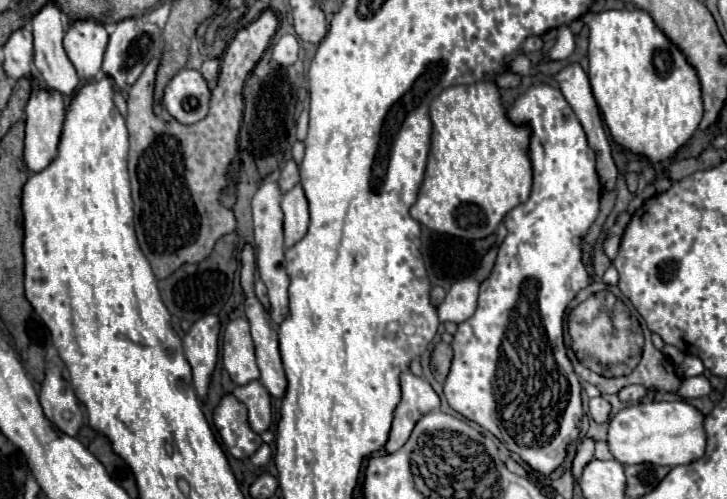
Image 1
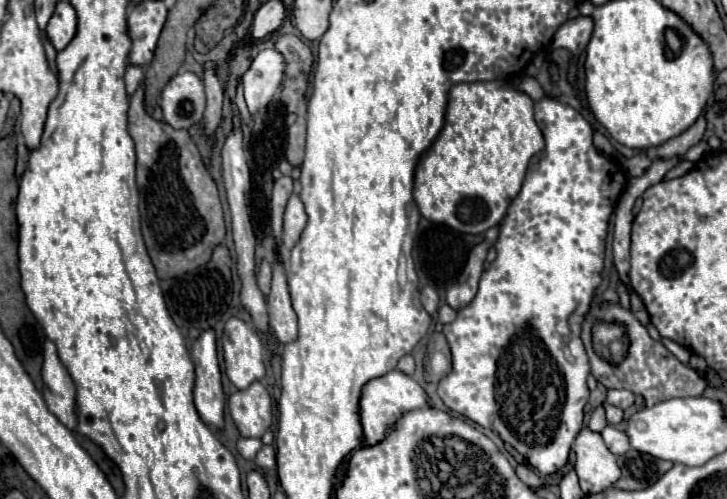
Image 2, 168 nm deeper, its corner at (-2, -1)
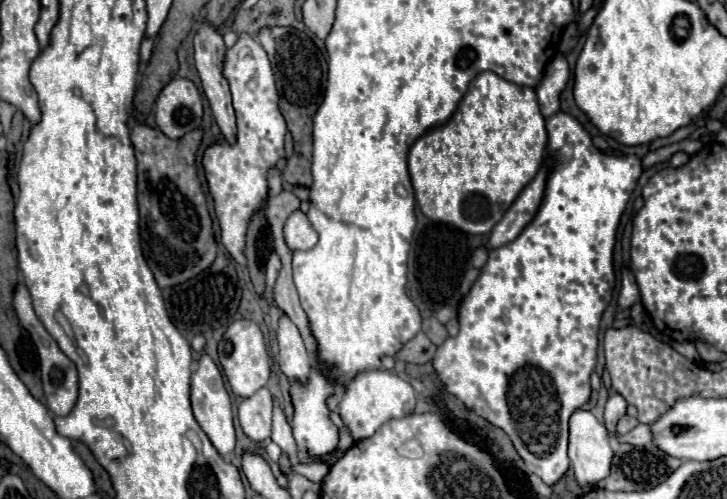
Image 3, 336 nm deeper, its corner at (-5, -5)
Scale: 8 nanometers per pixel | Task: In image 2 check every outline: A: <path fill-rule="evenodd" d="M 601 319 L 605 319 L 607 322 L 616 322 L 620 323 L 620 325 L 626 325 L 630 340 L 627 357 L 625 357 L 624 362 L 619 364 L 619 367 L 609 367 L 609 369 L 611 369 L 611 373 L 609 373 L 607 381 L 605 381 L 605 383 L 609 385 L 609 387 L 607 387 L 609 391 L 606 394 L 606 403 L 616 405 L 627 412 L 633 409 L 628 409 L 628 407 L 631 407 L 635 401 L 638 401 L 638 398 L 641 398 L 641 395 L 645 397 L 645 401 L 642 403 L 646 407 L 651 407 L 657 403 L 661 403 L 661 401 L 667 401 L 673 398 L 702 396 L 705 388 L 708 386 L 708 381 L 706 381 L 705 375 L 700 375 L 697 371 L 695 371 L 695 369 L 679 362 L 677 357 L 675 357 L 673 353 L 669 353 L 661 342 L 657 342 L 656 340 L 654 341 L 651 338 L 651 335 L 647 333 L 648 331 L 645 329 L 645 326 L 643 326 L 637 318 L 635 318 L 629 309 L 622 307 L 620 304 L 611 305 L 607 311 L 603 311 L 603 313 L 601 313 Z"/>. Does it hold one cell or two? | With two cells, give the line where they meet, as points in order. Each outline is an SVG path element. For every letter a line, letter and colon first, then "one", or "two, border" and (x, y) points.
A: two, border (609, 390), (611, 388), (624, 387), (630, 390), (637, 398)

